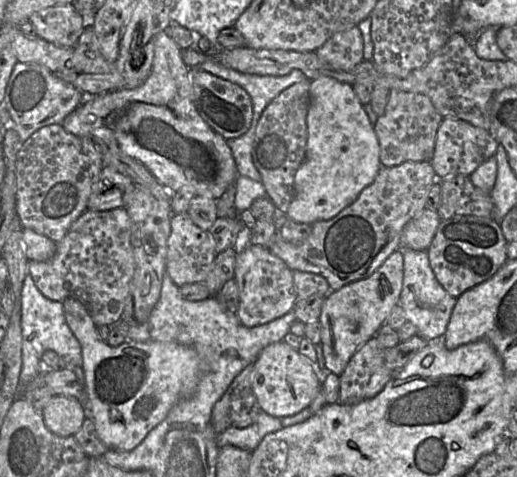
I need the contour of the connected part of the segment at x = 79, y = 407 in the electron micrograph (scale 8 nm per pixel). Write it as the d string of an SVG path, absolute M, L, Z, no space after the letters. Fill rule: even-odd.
M53 396L42 415L46 427L60 437L74 436L86 419L82 402L65 396Z

